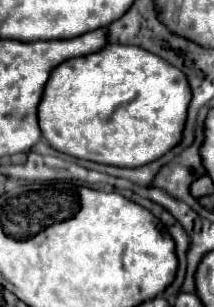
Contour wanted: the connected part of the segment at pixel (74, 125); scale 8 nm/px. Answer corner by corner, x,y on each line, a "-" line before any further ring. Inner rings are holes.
109,43
97,53
67,59
53,69
37,115
43,139
53,149
77,159
135,169
157,161
181,143
187,109
185,73
145,49

